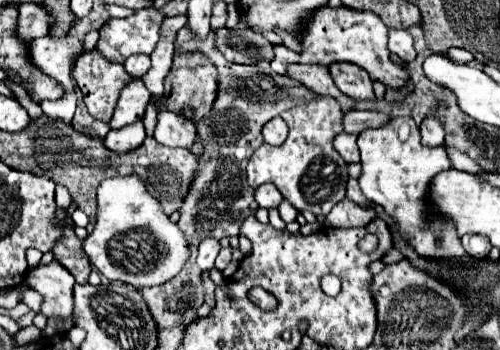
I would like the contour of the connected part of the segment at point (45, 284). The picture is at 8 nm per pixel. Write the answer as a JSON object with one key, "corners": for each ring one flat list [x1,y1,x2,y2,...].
{"corners":[[57,260,31,268,25,282,43,296,41,314,57,320,67,320,71,316,71,286,75,278]]}

